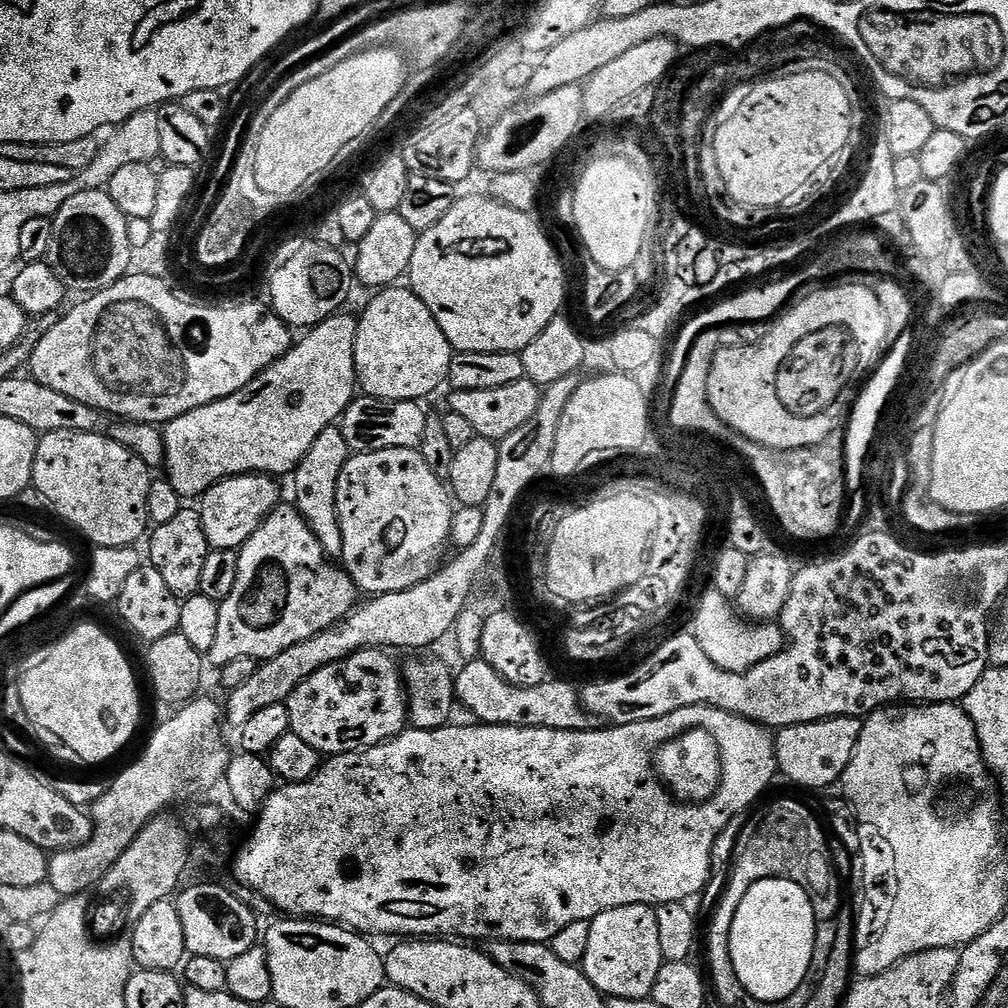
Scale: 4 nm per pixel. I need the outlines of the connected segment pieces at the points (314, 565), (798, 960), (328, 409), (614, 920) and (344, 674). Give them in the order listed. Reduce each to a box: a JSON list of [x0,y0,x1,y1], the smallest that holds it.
[[206,503,358,666],[728,880,816,1006],[163,314,358,498],[582,905,666,999],[286,648,408,757]]

